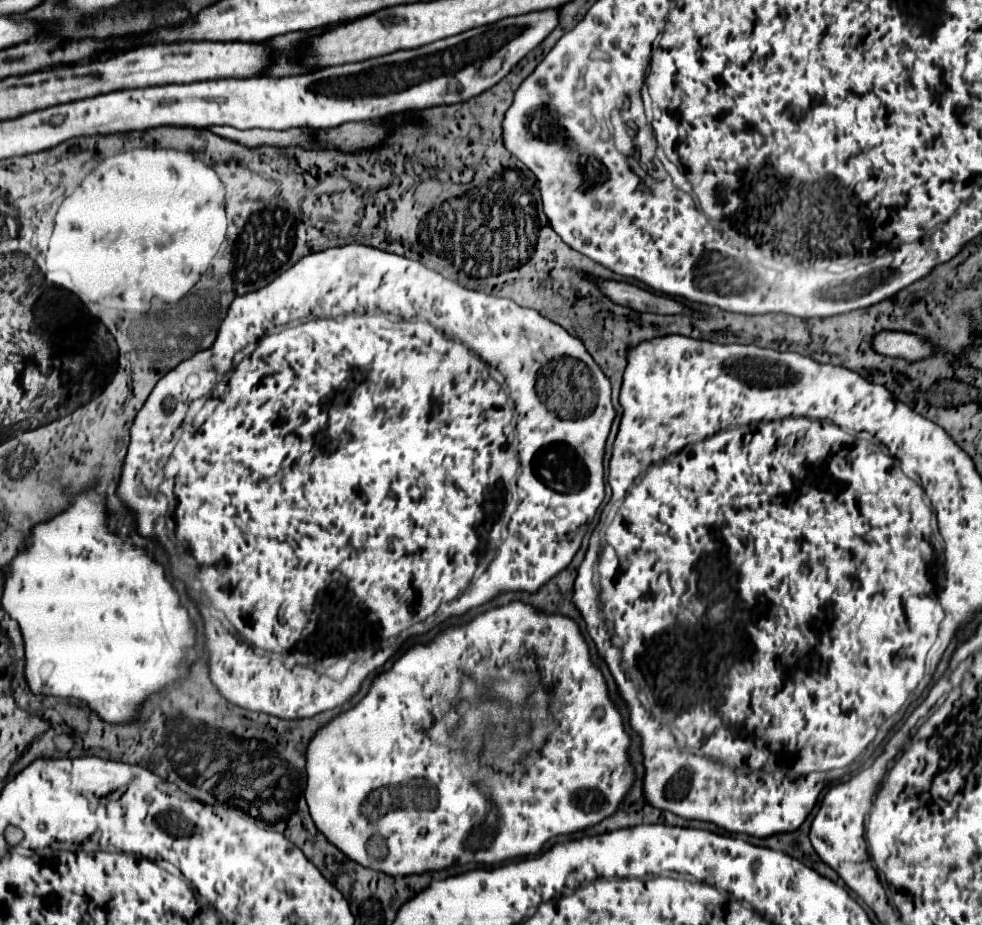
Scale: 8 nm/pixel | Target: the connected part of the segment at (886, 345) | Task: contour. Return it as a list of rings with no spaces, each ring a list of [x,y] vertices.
[[[879,332],[873,338],[873,348],[885,356],[899,356],[909,362],[921,360],[933,352],[929,342],[907,332]]]

